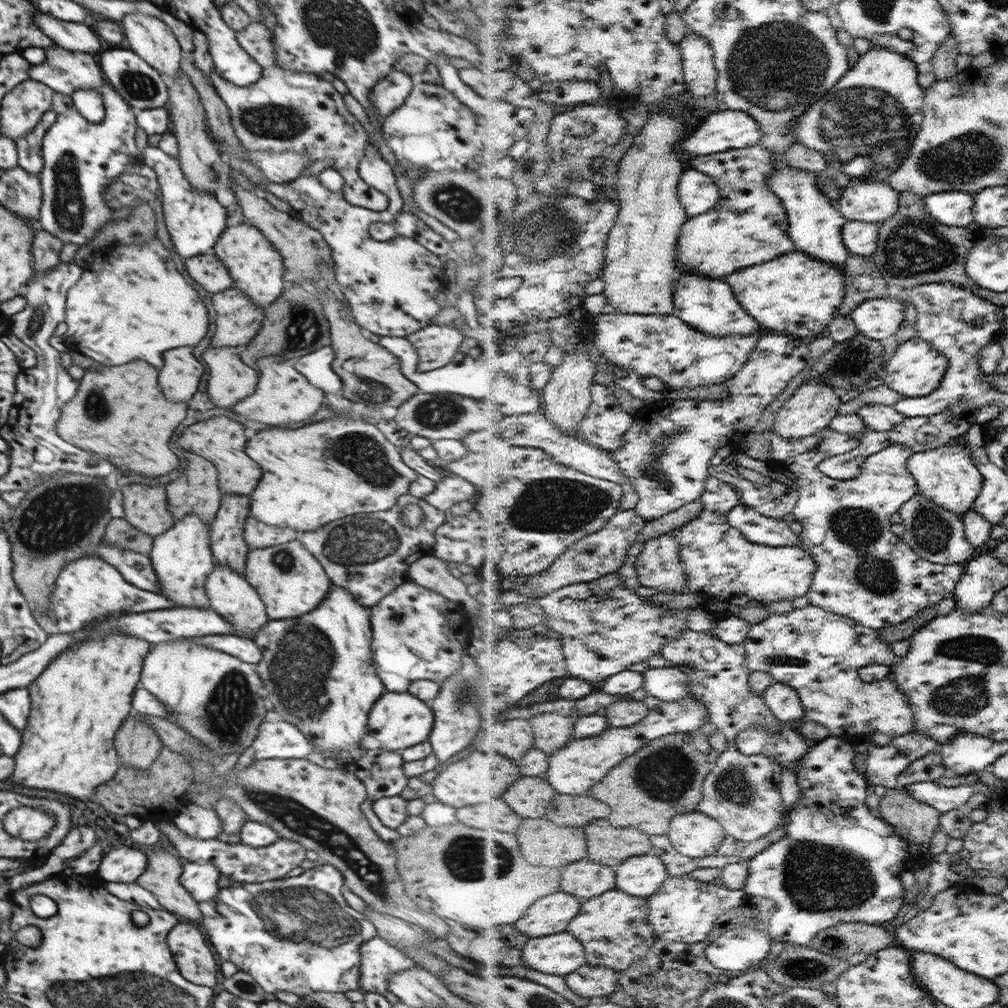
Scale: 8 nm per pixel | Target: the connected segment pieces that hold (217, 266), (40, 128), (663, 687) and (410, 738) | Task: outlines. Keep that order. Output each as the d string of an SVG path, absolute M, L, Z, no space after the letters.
M212 251L184 260L185 272L207 292L221 292L233 286L225 265Z
M46 110L39 122L25 136L14 141L16 148L16 166L25 172L37 176L42 169L41 143L45 131L56 119L54 110Z
M676 667L669 668L650 668L644 672L644 688L647 694L654 696L661 701L676 701L685 697L693 697L699 699L690 694L690 678L685 671L681 671Z
M407 691L385 692L373 703L367 715L366 734L373 736L379 742L381 750L401 751L417 743L427 740L433 724L432 710L425 705L425 701L415 698Z

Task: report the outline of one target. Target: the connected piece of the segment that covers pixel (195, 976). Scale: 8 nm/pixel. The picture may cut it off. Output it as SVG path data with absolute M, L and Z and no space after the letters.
M177 924L167 934L167 946L179 968L179 974L199 986L213 988L217 984L217 964L205 944L201 932L189 924Z

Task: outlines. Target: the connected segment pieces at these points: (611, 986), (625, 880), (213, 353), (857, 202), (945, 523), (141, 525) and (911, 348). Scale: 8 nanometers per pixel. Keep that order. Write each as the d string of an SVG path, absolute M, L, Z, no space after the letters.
M585 965L566 978L574 994L590 1000L612 996L619 989L619 974L614 968Z
M652 853L631 856L616 868L617 889L639 898L657 894L669 876L663 860Z
M244 345L207 347L202 354L209 368L206 392L213 406L231 408L235 402L253 394L258 380L255 369L247 366L239 356Z
M852 181L836 203L843 216L882 224L898 214L901 193L887 181Z
M922 491L903 505L899 511L904 526L903 538L915 549L919 556L935 564L957 564L963 563L971 554L973 547L966 539L965 526L962 525L959 516L933 504Z
M129 484L127 488L121 488L123 518L129 525L139 532L148 534L152 538L165 532L174 524L169 516L166 504L166 494L163 486L145 486L145 484Z
M917 335L908 341L901 342L897 350L886 361L883 373L884 385L905 397L928 396L941 384L948 362L946 356L934 345Z

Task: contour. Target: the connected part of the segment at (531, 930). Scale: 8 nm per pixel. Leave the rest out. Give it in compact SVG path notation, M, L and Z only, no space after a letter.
M557 892L537 900L515 926L530 938L563 933L582 911L582 904L577 896Z

